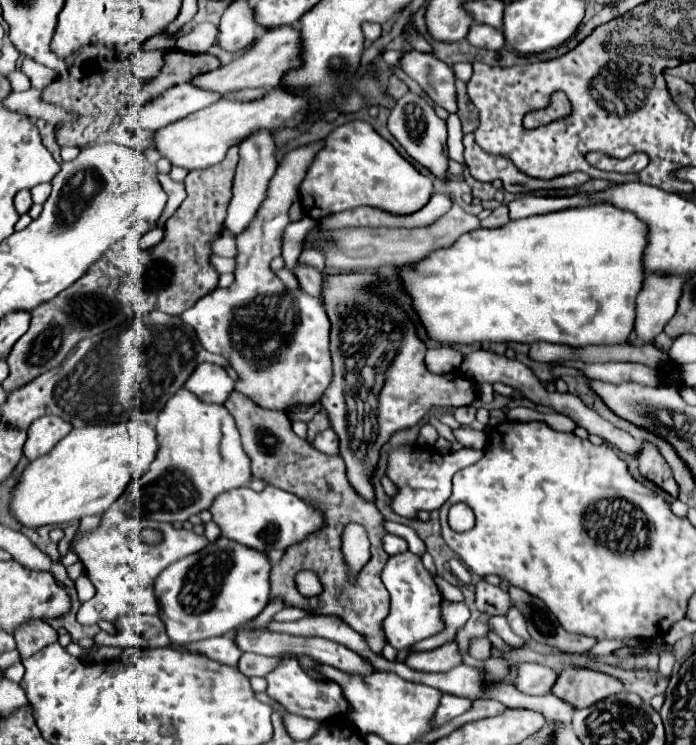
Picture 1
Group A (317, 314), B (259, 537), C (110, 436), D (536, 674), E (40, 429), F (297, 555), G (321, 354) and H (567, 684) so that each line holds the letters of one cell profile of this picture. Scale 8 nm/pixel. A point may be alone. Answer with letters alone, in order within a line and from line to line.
A G
B
C
D
E
F
H

